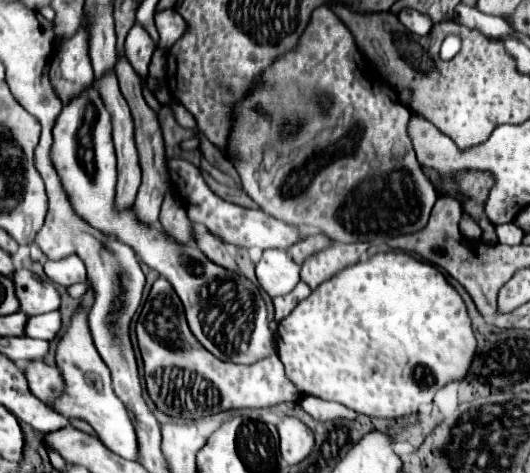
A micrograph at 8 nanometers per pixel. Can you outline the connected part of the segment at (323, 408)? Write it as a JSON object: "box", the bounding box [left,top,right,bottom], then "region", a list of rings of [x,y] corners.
{"box":[300,396,356,422],"region":[[[302,396],[300,398],[300,406],[316,420],[320,422],[328,422],[328,420],[356,420],[356,412],[336,404],[336,402],[328,402],[328,400],[320,400],[314,396]]]}

